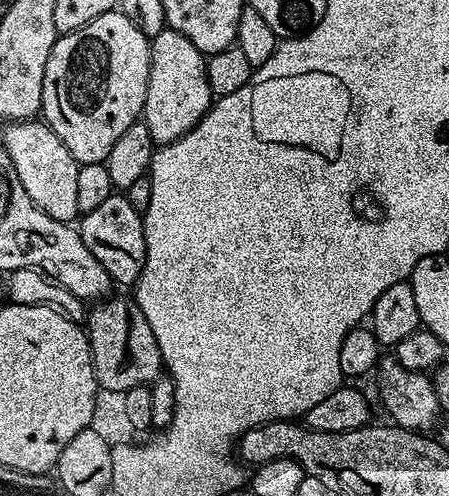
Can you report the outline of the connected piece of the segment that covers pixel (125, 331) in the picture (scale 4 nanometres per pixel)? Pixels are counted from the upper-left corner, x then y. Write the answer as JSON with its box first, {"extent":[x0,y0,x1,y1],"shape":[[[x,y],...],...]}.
{"extent":[86,298,164,392],"shape":[[[131,298],[100,301],[87,312],[86,334],[92,350],[92,364],[99,390],[126,392],[135,387],[146,387],[162,374],[164,358],[160,356],[154,329]]]}

